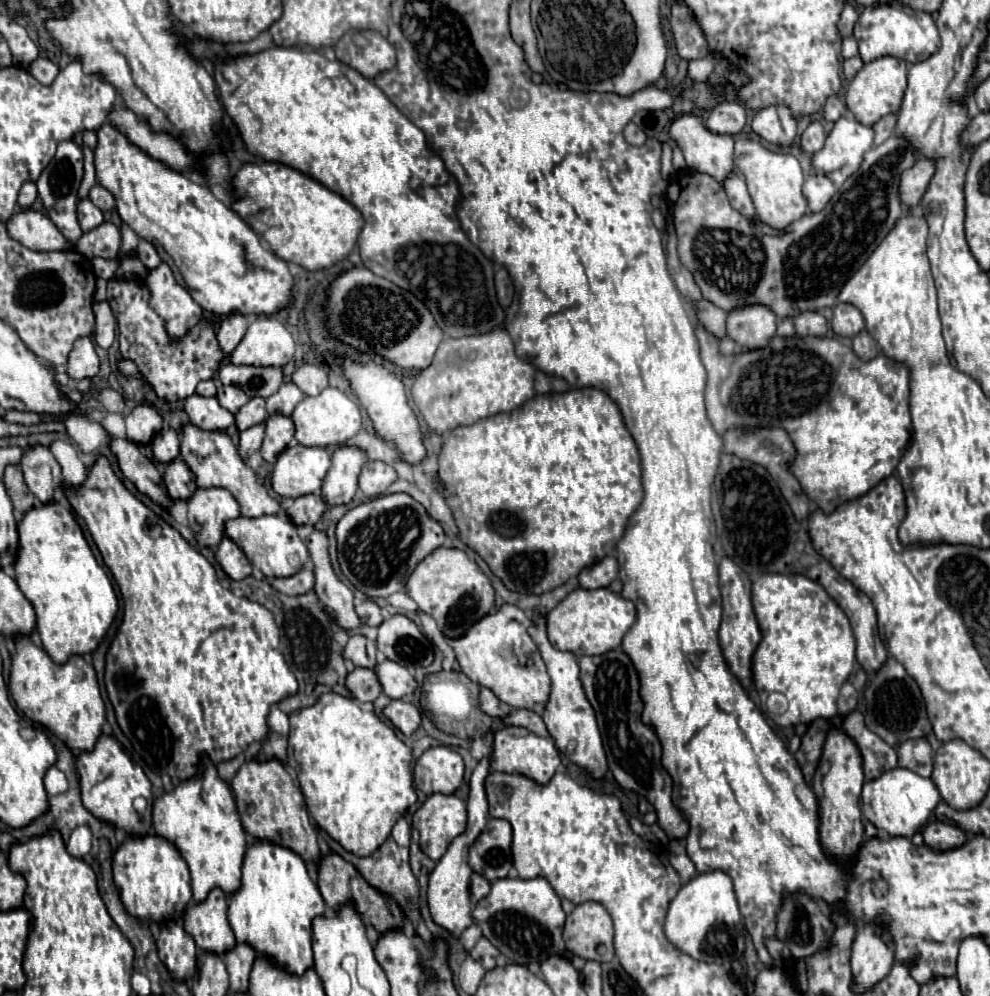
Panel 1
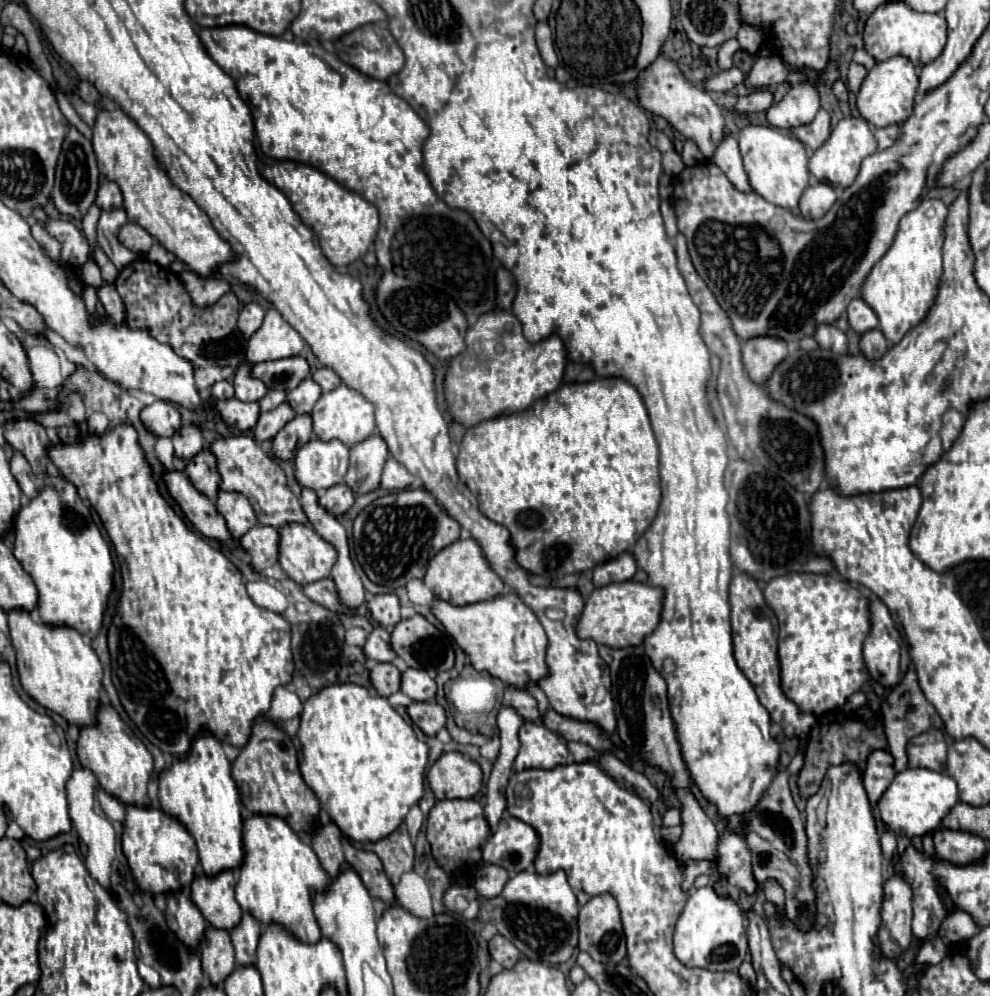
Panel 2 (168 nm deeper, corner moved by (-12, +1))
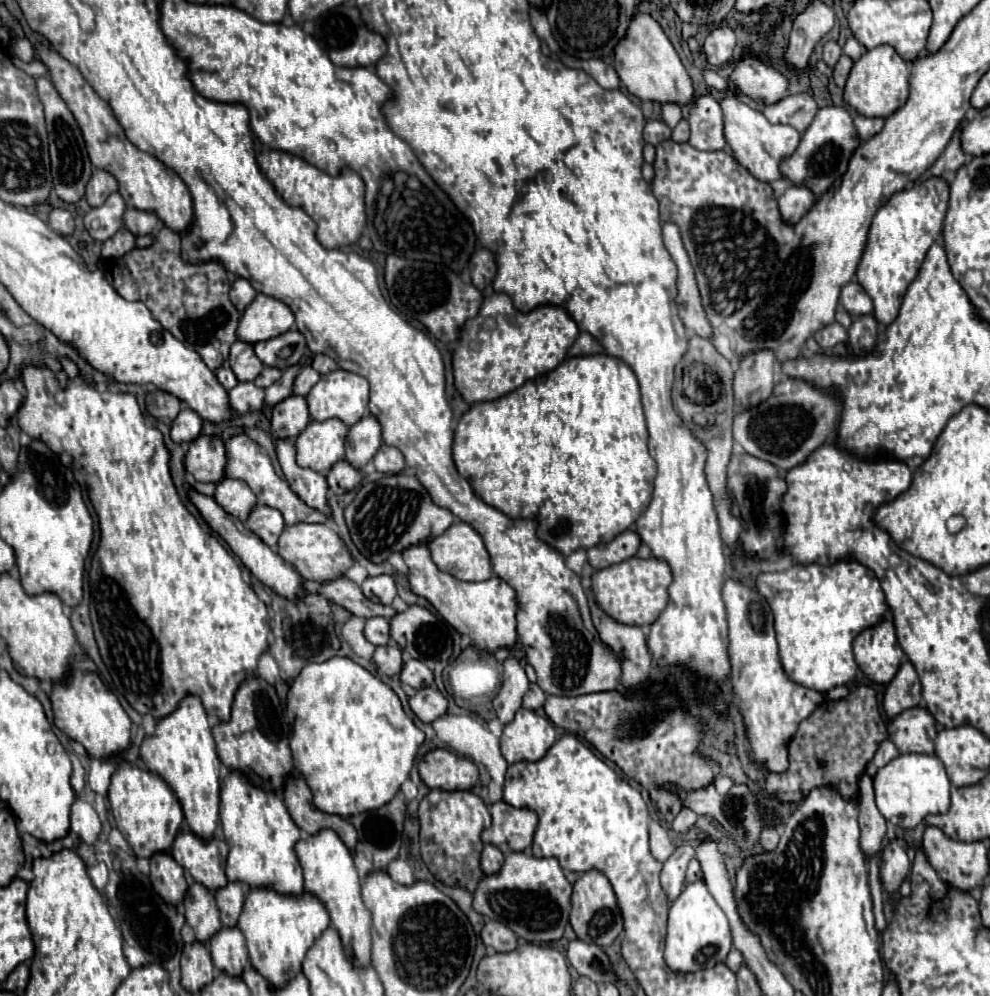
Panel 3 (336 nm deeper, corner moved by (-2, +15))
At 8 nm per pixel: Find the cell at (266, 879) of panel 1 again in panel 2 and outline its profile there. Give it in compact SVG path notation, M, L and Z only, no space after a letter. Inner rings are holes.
M251 815L243 825L243 847L245 861L239 869L241 875L235 887L235 897L241 909L251 911L251 915L265 925L271 923L271 919L287 923L287 927L291 927L299 939L307 939L307 943L321 939L321 929L313 915L311 893L327 891L331 879L319 865L311 845L303 841L281 817Z

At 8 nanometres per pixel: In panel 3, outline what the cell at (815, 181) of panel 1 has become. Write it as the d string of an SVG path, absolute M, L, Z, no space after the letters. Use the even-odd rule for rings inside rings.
M789 187L779 197L779 213L787 225L795 225L813 205L815 197L805 187Z

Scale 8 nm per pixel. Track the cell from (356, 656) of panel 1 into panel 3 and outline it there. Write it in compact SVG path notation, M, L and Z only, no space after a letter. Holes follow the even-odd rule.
M371 617L365 621L365 637L373 645L389 645L391 635L389 635L389 621L385 617Z

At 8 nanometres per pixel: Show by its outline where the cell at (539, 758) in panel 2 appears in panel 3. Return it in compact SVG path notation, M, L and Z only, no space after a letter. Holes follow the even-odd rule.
M519 709L501 733L501 753L509 763L539 761L555 743L553 723L535 711Z

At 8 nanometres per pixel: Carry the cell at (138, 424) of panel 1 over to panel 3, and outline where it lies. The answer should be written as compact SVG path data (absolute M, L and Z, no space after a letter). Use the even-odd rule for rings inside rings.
M153 391L153 393L147 395L147 411L155 419L159 419L159 421L163 421L167 425L173 423L173 419L179 413L179 409L181 409L181 401L177 397L173 397L171 393Z

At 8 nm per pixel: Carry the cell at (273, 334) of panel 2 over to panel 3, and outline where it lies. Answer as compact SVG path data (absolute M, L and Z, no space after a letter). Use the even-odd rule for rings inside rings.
M259 293L253 299L253 305L245 309L237 327L237 337L245 343L255 345L293 329L293 323L295 317L283 301Z

